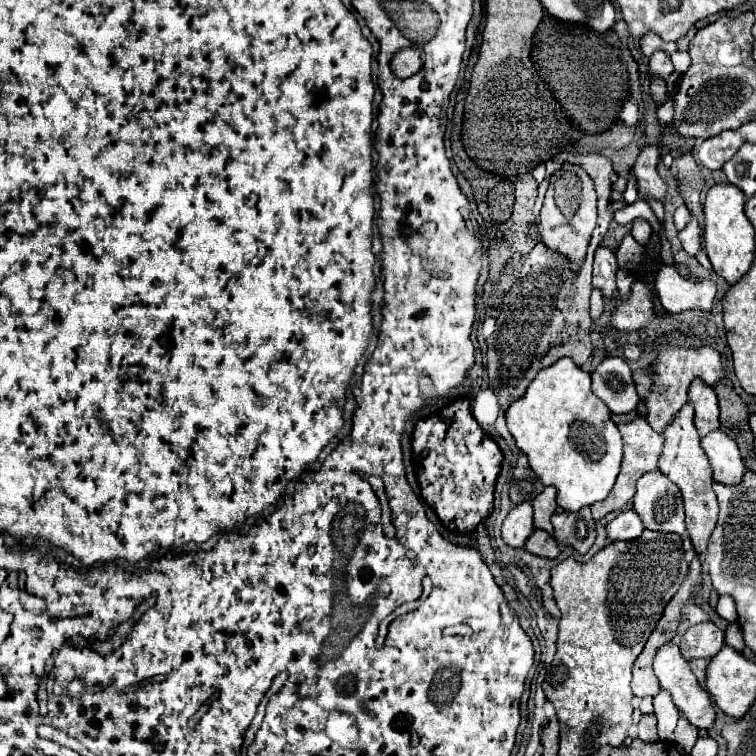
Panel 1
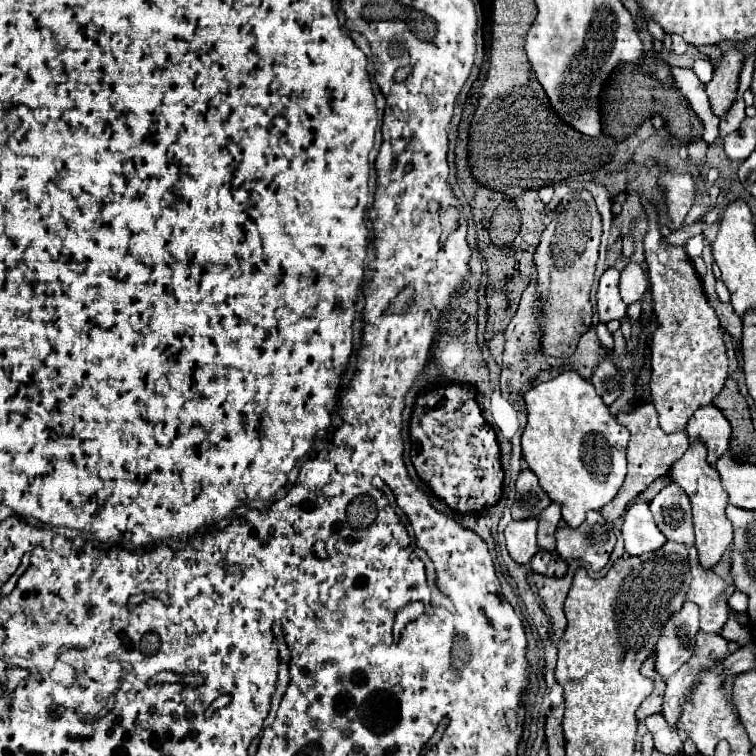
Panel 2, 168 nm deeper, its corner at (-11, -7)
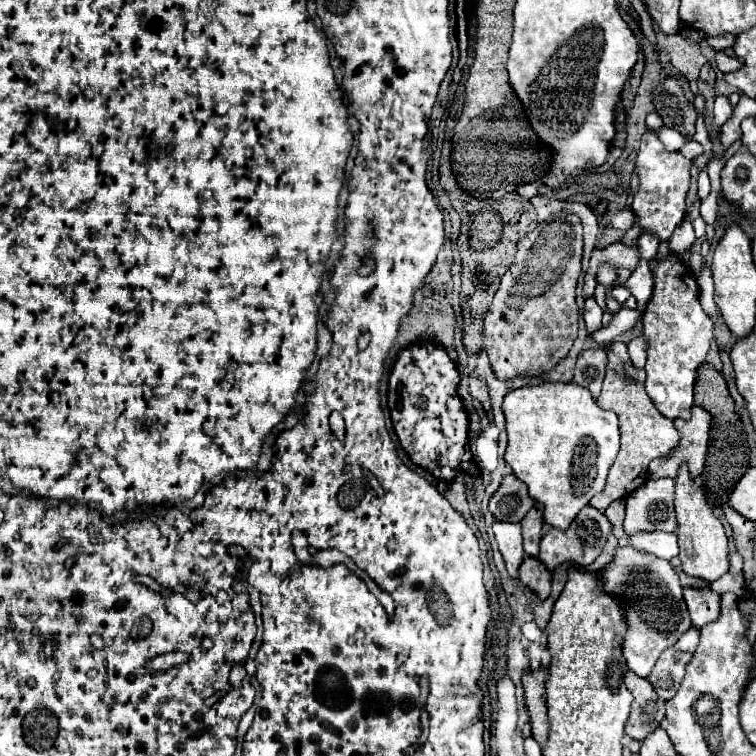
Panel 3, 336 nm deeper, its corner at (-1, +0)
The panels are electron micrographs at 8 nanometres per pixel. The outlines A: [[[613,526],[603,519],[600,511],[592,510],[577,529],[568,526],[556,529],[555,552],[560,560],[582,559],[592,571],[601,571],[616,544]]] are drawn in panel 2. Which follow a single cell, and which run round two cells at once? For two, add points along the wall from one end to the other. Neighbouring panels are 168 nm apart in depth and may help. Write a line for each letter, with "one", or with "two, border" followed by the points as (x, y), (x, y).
A: one

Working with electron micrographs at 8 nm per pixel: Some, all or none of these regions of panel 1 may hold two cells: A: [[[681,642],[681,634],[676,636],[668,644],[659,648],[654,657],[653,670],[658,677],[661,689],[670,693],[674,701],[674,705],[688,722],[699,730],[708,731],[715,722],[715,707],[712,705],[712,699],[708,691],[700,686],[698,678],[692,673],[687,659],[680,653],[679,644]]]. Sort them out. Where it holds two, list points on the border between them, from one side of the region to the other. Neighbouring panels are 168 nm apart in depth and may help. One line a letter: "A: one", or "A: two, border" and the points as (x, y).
A: one

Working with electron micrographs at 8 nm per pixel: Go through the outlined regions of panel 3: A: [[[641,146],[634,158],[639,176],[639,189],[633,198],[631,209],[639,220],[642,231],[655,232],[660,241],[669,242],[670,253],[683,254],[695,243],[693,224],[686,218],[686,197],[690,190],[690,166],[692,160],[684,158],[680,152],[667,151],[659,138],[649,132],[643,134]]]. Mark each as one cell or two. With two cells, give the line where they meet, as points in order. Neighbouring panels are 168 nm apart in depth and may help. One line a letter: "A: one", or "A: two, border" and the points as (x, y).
A: two, border (685, 216), (675, 228), (668, 239)

